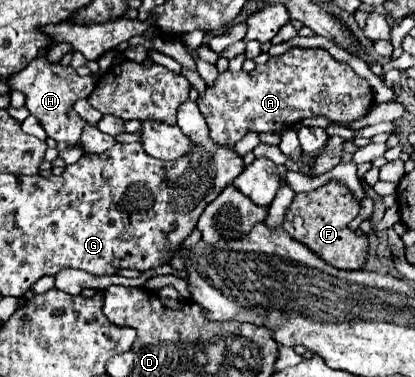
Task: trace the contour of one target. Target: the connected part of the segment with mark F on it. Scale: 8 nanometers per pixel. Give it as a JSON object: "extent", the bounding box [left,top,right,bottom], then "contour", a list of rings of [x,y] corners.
{"extent":[283,180,369,270],"contour":[[[331,180],[311,192],[295,194],[285,214],[283,228],[295,240],[311,248],[327,264],[335,268],[343,268],[343,270],[357,270],[365,266],[367,252],[369,252],[367,236],[357,236],[353,230],[349,230],[349,222],[357,216],[357,212],[359,212],[359,202],[355,200],[353,192],[345,184]]]}

